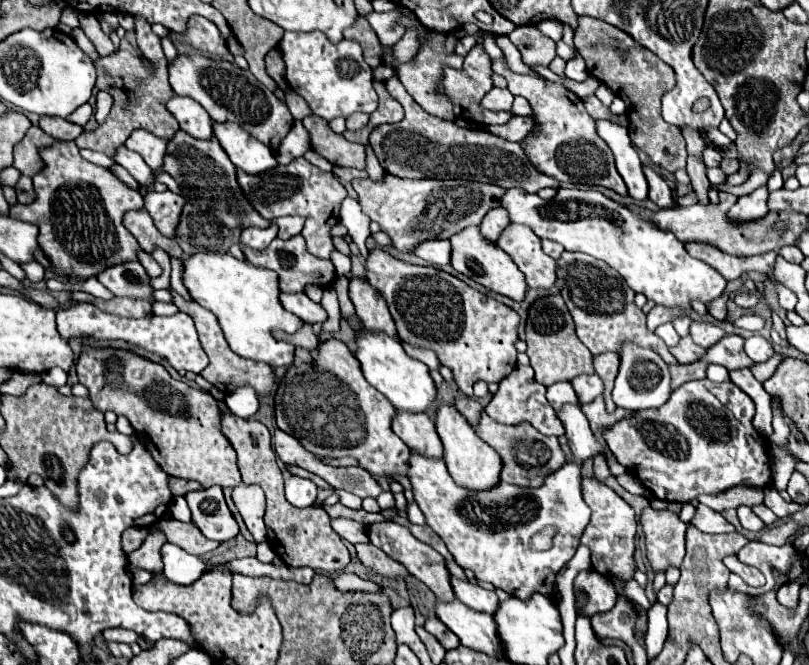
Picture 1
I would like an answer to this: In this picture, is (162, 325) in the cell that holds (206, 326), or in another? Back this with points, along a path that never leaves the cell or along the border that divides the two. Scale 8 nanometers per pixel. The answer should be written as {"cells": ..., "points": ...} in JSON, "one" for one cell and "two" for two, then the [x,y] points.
{"cells":"two","points":[[179,311],[188,314],[194,320],[199,342],[201,342],[205,354],[209,357],[209,365],[200,374]]}

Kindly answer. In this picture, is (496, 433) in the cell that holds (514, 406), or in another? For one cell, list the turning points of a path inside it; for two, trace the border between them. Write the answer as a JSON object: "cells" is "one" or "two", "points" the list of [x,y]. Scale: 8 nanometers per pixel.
{"cells":"two","points":[[484,411],[493,420],[497,420],[501,424],[517,425],[528,422],[541,434],[558,438]]}

